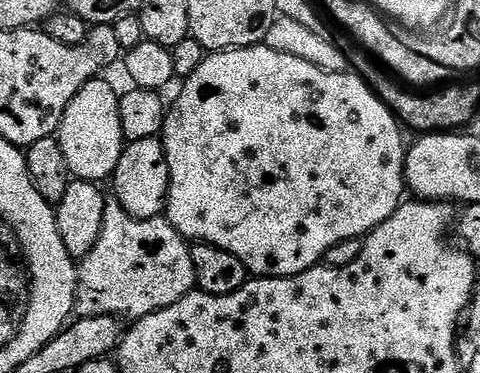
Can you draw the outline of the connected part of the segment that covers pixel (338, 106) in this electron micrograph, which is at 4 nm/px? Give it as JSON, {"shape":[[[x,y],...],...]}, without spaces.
{"shape":[[[257,45],[205,54],[202,65],[198,65],[198,69],[183,80],[181,87],[184,88],[176,104],[167,108],[162,132],[164,156],[170,169],[166,218],[183,239],[193,244],[209,243],[218,249],[226,249],[226,253],[234,253],[234,257],[238,257],[238,261],[242,261],[244,268],[253,276],[285,279],[291,275],[301,275],[303,271],[317,266],[324,254],[338,245],[338,241],[363,240],[378,225],[382,225],[382,221],[389,219],[405,198],[406,150],[402,145],[401,126],[390,109],[386,109],[384,102],[355,73],[323,71],[321,67],[310,65],[310,61],[302,61],[290,53]]]}

